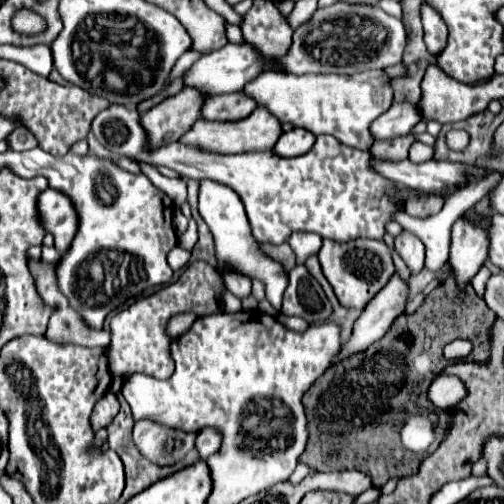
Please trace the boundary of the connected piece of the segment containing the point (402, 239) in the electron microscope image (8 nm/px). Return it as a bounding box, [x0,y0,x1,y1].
[395,230,425,274]

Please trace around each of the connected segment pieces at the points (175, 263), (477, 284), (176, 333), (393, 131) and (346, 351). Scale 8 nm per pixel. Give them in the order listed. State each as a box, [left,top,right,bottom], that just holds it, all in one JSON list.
[[167,246,191,270],[473,266,491,296],[167,314,197,338],[371,102,423,138],[333,272,409,362]]

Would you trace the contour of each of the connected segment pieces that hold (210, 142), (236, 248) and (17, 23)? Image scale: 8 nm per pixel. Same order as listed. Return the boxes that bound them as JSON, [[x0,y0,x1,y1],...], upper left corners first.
[[181,106,283,154],[199,180,287,310],[13,10,45,34]]

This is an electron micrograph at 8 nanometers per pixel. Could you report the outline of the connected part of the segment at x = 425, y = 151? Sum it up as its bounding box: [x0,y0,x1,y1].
[409,142,433,162]

